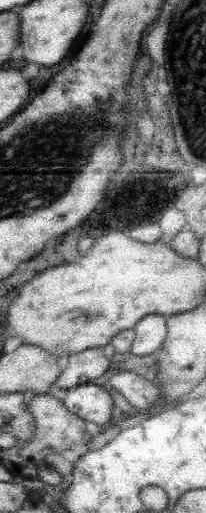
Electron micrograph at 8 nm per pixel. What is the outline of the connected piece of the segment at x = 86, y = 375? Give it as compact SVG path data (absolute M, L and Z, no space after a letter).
M93 347L72 353L64 360L64 368L59 378L55 381L54 386L62 389L73 388L82 384L90 384L100 375L104 375L110 360L106 358L103 347Z

